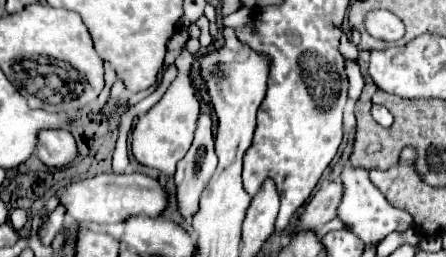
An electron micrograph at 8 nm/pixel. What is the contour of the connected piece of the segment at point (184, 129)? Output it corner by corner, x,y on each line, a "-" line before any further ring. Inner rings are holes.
186,49
180,53
176,59
176,69
178,75
162,95
162,99
146,113
142,115
132,131
132,153
138,159
138,163
146,167
154,167
162,171
164,175
174,175
176,163
186,155
186,149
190,147
190,141
194,137
194,125
198,121
200,113
200,101
196,97
192,79
190,79
190,69
194,63
196,55
188,53

